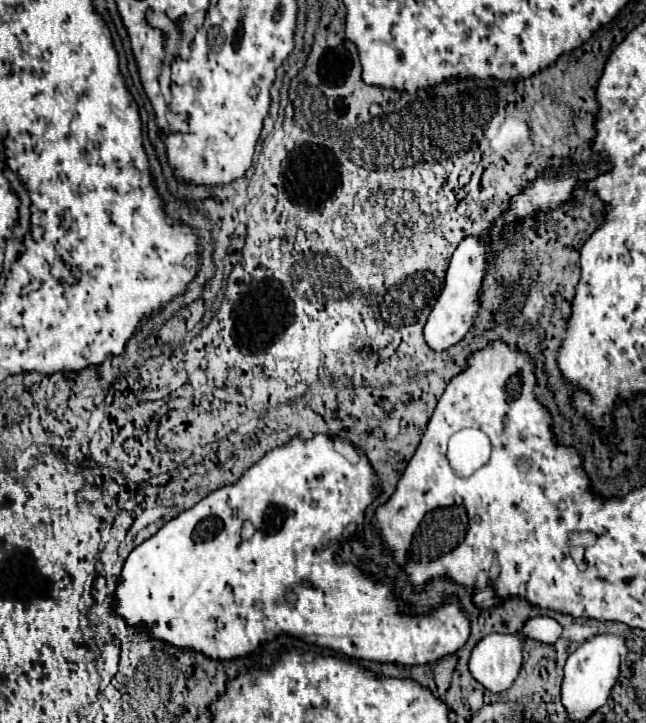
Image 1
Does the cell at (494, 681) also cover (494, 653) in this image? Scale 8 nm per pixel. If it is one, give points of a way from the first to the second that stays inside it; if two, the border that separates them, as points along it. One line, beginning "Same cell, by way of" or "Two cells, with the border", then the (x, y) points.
Same cell, by way of (497, 667)

